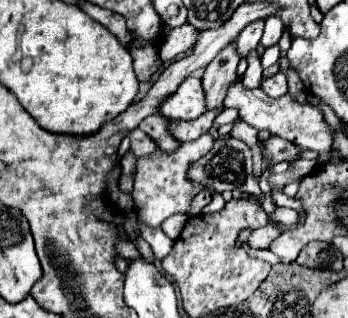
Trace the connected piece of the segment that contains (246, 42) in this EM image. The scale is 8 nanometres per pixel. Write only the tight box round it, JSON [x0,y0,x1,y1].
[235,20,265,58]

